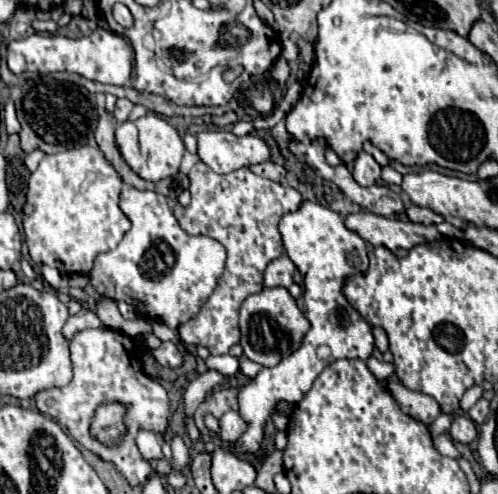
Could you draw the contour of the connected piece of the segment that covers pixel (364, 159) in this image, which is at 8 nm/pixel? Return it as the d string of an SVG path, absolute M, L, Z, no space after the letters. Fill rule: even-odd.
M359 153L357 161L355 161L355 167L353 167L353 179L359 183L359 185L373 185L381 179L381 167L379 163L369 155L369 153Z

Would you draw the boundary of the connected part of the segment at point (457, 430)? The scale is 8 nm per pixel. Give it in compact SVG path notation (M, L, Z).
M455 415L449 433L459 443L471 443L471 441L477 439L477 427L467 415Z

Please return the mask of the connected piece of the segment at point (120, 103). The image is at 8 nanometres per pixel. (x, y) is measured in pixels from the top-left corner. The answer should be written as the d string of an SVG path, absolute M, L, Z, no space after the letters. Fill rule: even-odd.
M117 99L117 105L115 105L113 113L115 113L117 121L127 121L131 109L133 109L133 103L129 99Z

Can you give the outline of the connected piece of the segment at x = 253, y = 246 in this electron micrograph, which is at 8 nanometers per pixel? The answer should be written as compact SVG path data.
M195 163L191 173L191 205L175 207L175 217L179 225L191 235L207 235L217 239L227 249L227 265L225 273L219 279L213 295L207 299L203 309L183 323L177 331L183 343L187 345L203 345L211 355L223 355L231 345L239 343L239 307L251 295L263 289L263 271L267 263L281 257L285 253L281 235L277 231L279 219L295 211L301 205L299 191L283 187L271 179L259 177L251 173L249 167L241 167L233 173L219 175L211 171L205 163Z

